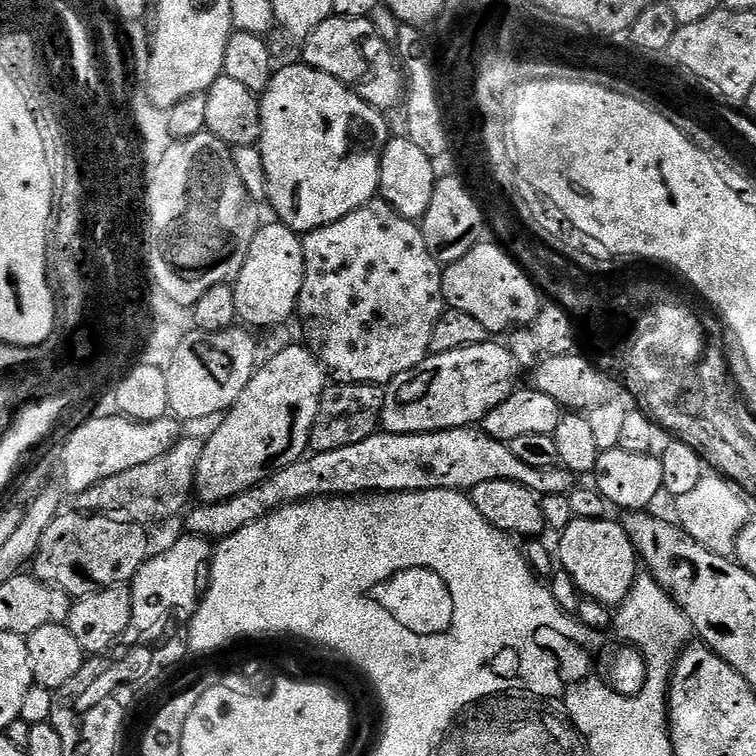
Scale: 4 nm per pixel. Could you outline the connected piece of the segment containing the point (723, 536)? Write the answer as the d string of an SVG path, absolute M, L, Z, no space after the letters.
M706 474L695 490L675 497L675 523L679 524L686 534L690 534L694 542L706 546L706 550L719 556L735 557L738 534L750 523L748 508L740 501L740 496L742 497L741 489L733 486L725 477Z

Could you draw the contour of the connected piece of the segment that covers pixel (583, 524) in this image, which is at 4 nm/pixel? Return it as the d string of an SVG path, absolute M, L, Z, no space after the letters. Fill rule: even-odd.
M612 518L602 520L578 520L570 522L566 530L559 533L560 556L558 552L558 564L572 575L572 580L584 591L583 595L590 600L597 600L609 606L619 606L624 603L632 589L632 584L637 578L638 557L632 540L626 534L623 523L612 521Z

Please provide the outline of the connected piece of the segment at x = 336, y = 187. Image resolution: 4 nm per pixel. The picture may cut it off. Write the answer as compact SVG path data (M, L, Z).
M297 62L297 64L288 64L285 68L277 67L272 74L272 80L268 83L268 89L259 97L260 102L260 143L258 145L262 154L262 166L266 168L266 186L268 187L267 203L272 204L276 211L275 219L294 229L297 234L312 232L315 228L326 226L330 222L338 222L346 218L354 210L358 210L364 204L369 204L371 200L377 199L380 190L380 179L378 170L380 169L380 159L384 145L390 139L389 121L381 109L370 106L363 100L352 88L348 88L338 78L334 78L325 72L319 72L309 64Z

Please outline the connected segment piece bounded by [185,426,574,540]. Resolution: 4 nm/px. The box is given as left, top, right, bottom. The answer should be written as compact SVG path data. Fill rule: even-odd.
M474 426L414 434L381 431L341 450L303 457L232 499L194 506L185 517L185 531L207 540L221 540L279 508L304 500L430 489L470 492L474 486L490 481L518 482L541 498L567 496L574 487L573 473L563 467L534 470L519 461L505 441L490 438Z

